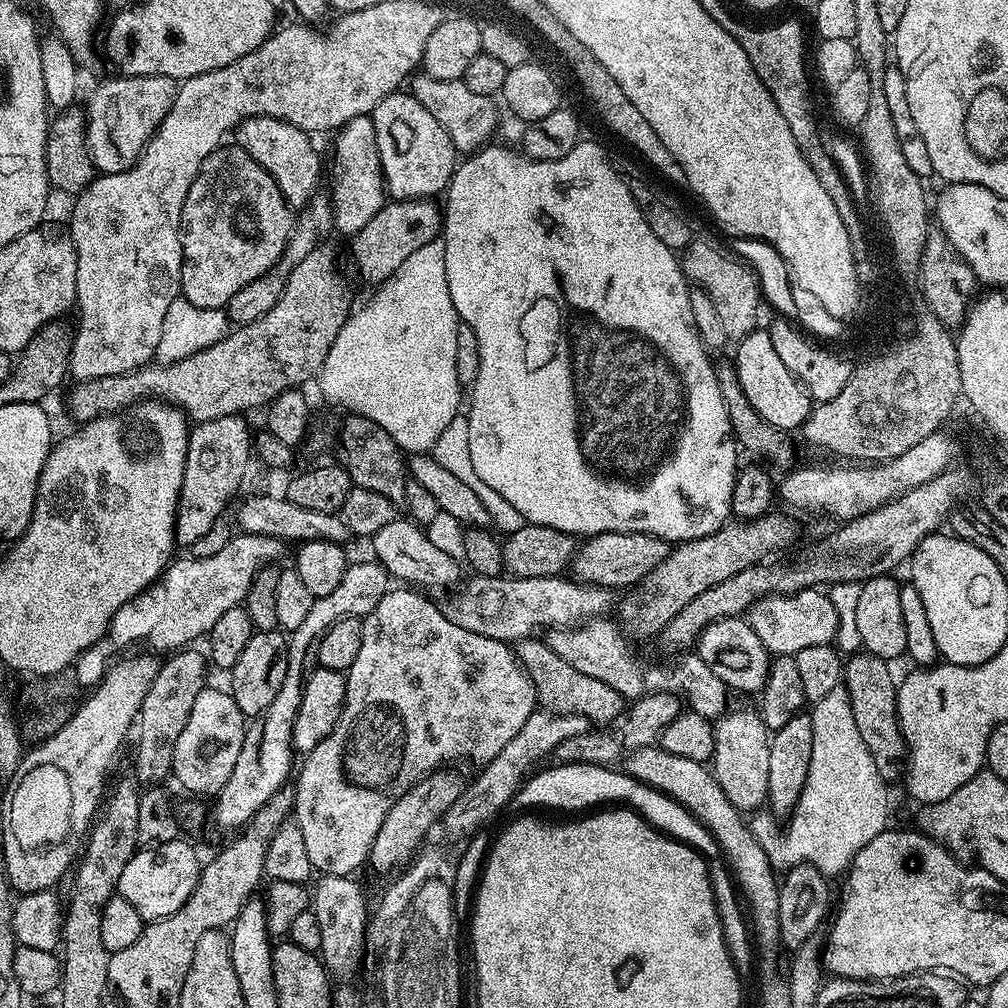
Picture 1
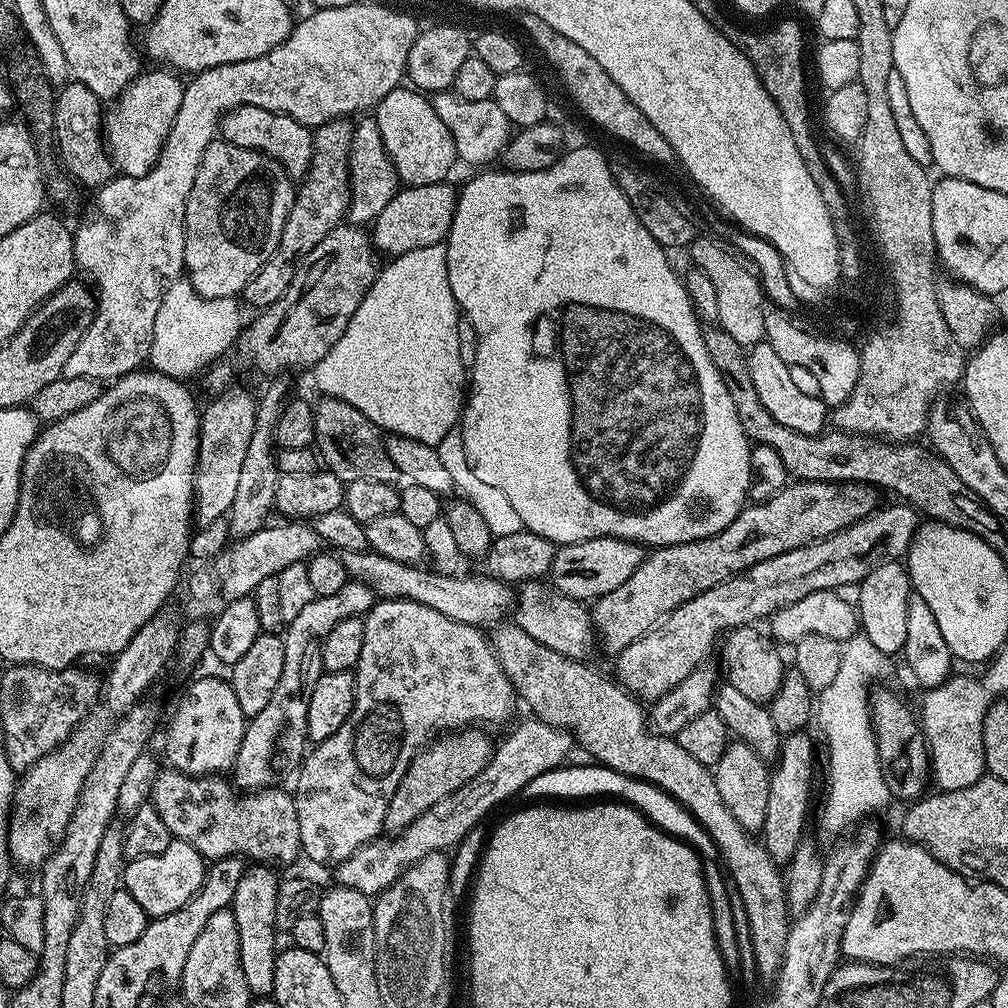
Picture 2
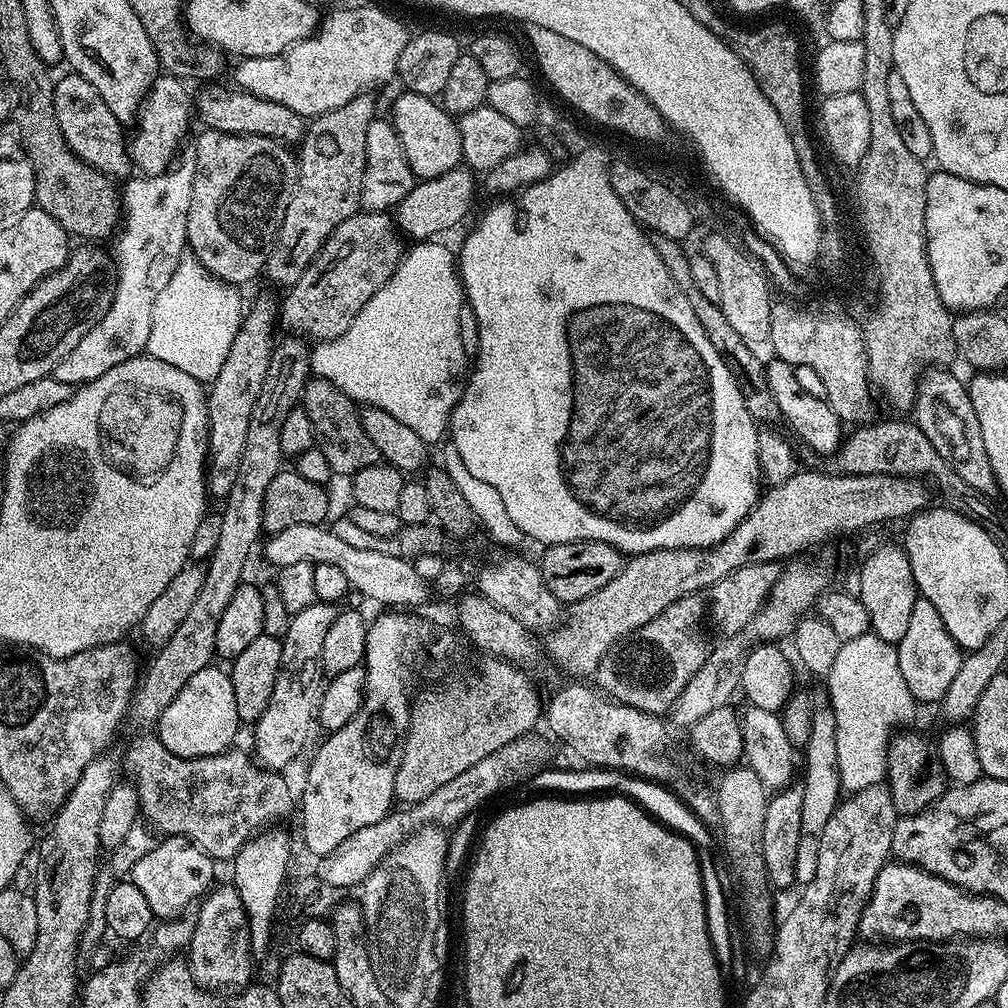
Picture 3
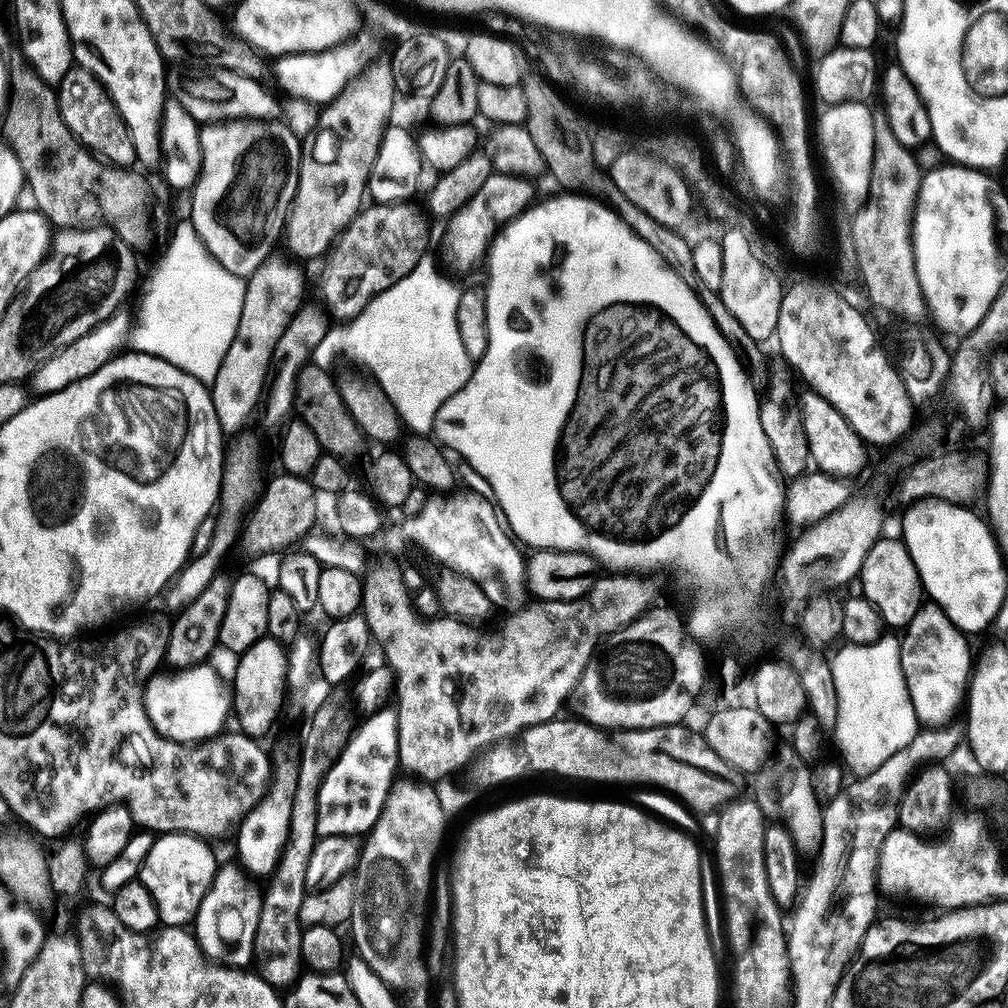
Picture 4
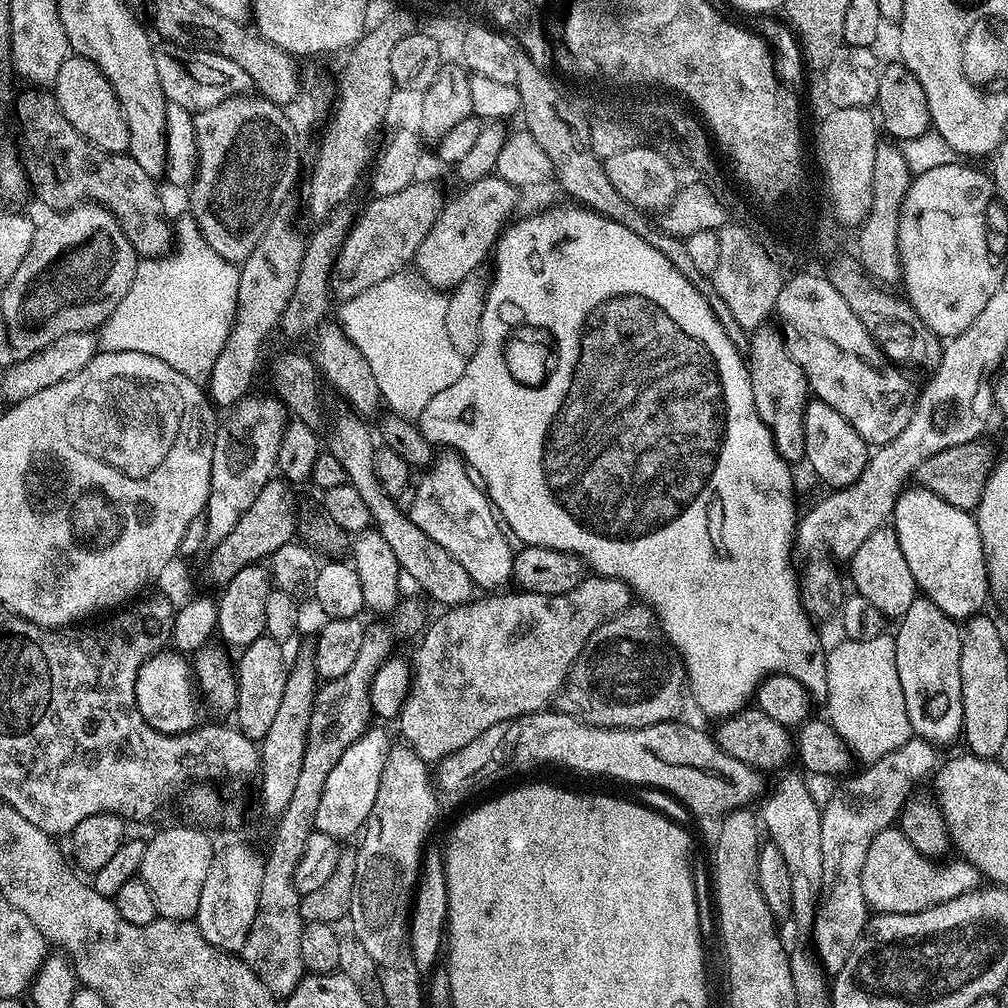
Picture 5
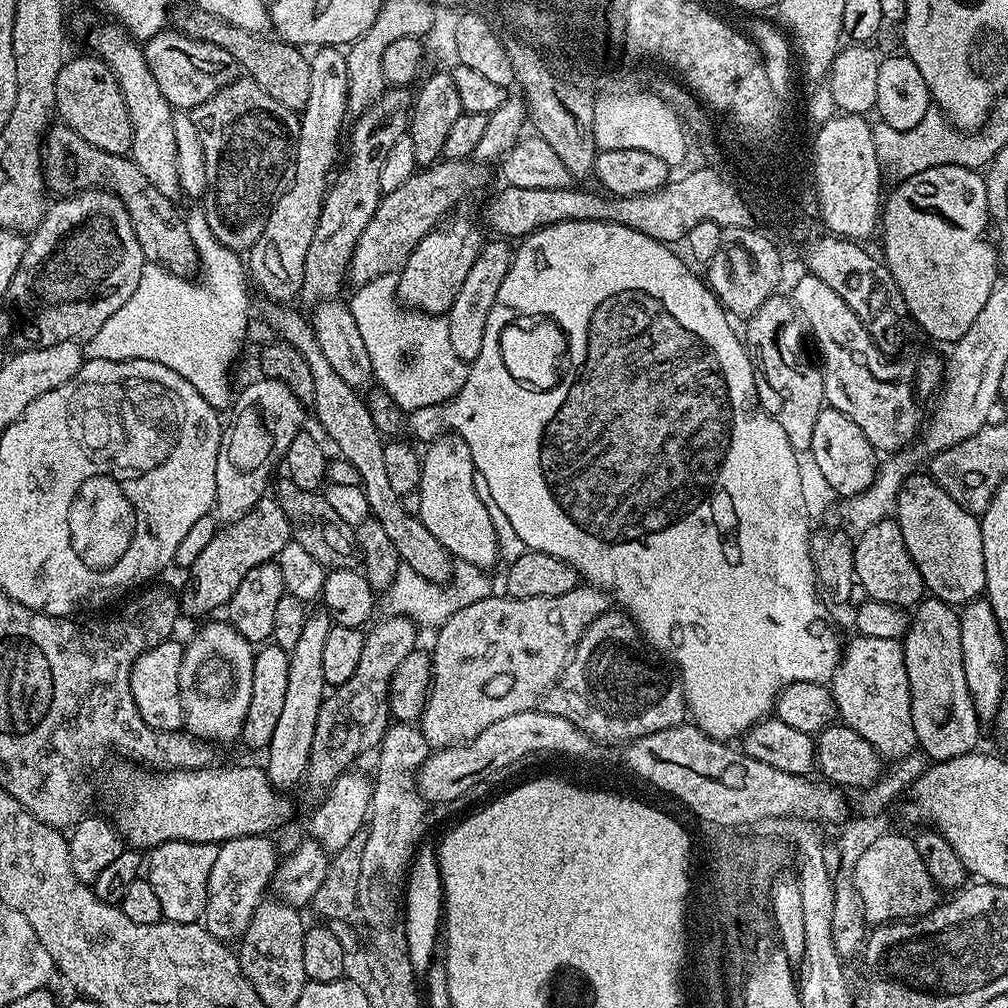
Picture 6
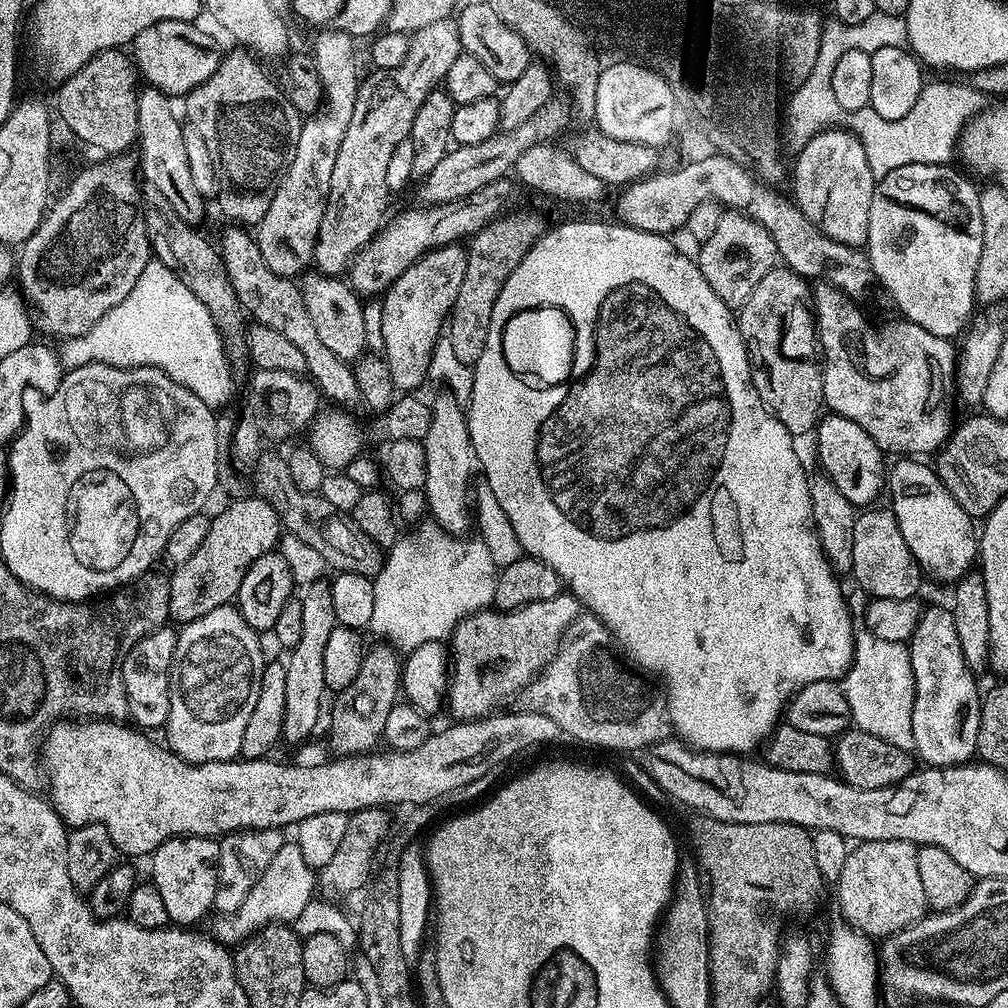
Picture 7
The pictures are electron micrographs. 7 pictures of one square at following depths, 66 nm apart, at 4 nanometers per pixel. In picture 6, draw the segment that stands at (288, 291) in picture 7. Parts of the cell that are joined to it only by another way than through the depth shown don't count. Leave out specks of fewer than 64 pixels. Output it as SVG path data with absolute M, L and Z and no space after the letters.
M272 306L272 309L268 312L268 320L276 327L276 332L280 335L277 337L283 343L294 346L294 350L298 350L298 354L302 354L302 358L306 358L306 366L310 366L310 375L314 378L314 402L310 405L311 411L316 411L317 422L324 427L325 434L336 443L338 450L336 452L358 470L361 478L360 487L363 488L366 494L368 511L371 517L377 519L384 527L405 567L414 570L415 573L422 575L428 581L449 583L454 571L453 559L442 544L438 542L438 538L430 534L419 517L406 513L402 497L394 494L394 490L390 486L390 481L386 475L386 458L384 457L386 440L374 426L374 418L370 418L370 410L365 397L357 389L351 388L345 379L330 367L330 361L326 358L326 354L322 354L322 346L318 346L318 338L312 333L312 325L305 313L303 316L302 313L295 312L292 306Z

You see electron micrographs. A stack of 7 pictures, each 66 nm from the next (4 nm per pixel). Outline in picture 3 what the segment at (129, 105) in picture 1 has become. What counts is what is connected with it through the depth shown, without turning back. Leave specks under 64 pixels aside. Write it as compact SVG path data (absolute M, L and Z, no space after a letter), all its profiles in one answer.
M161 74L144 97L134 121L136 133L130 136L130 155L140 176L157 176L168 171L181 151L180 143L188 132L188 115L194 112L193 101L192 104L188 101L188 88L184 83L181 77Z

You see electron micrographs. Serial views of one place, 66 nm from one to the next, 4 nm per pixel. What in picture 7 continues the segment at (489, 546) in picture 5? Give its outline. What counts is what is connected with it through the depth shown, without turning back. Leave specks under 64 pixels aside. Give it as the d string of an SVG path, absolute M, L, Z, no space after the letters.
M443 395L436 401L431 401L430 428L422 439L426 450L426 482L422 491L428 503L427 515L434 523L452 536L463 537L467 533L464 531L474 524L474 512L470 507L470 485L473 483L472 468L474 472L476 451L470 438L465 409L455 396Z

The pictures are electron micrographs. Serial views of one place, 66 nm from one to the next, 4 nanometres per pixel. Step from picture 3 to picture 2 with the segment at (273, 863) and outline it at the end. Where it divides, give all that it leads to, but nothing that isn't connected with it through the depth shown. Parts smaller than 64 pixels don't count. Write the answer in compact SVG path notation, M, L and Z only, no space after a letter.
M249 867L245 871L230 905L234 920L238 922L238 958L242 962L242 974L246 978L246 986L256 998L264 998L271 993L274 986L274 962L278 951L276 911L281 877L275 876L271 867L263 867Z

